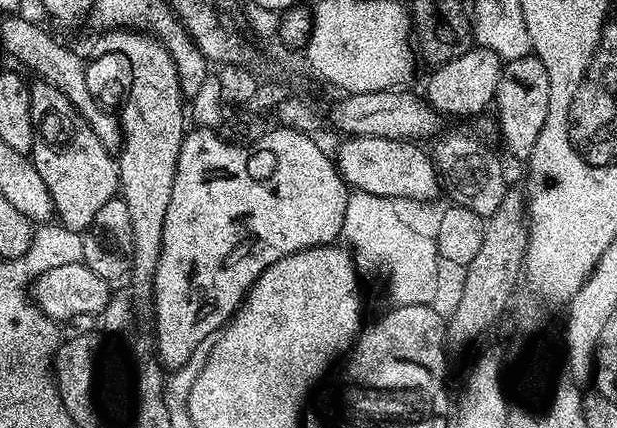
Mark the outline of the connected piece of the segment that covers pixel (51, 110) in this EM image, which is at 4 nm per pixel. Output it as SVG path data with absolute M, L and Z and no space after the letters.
M36 83L30 88L34 126L30 159L42 176L42 182L46 182L46 190L50 190L55 219L63 227L83 233L90 222L94 222L98 209L117 195L118 164L94 136L94 131L68 101L66 94L59 92L54 84Z

